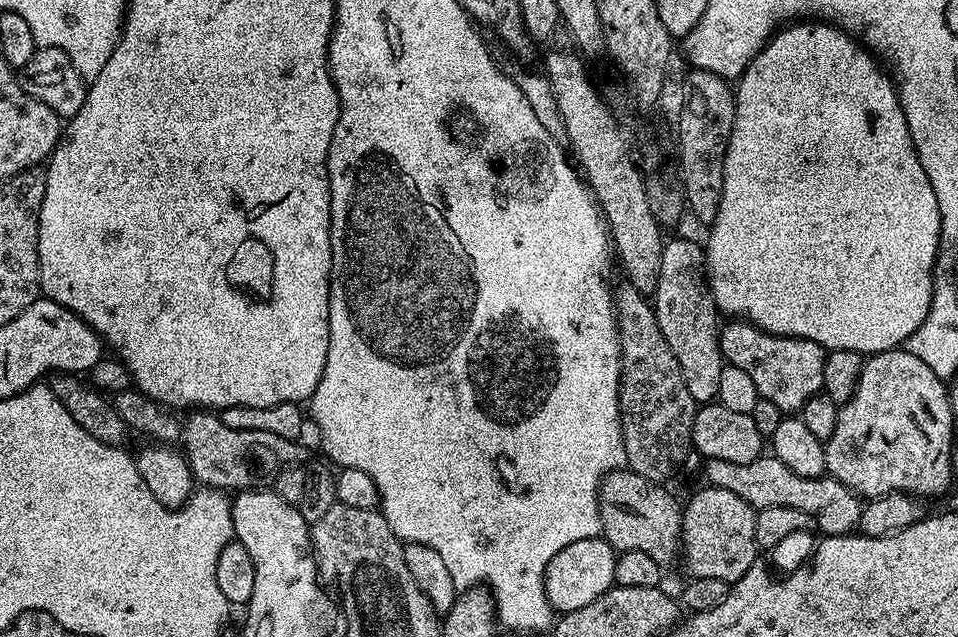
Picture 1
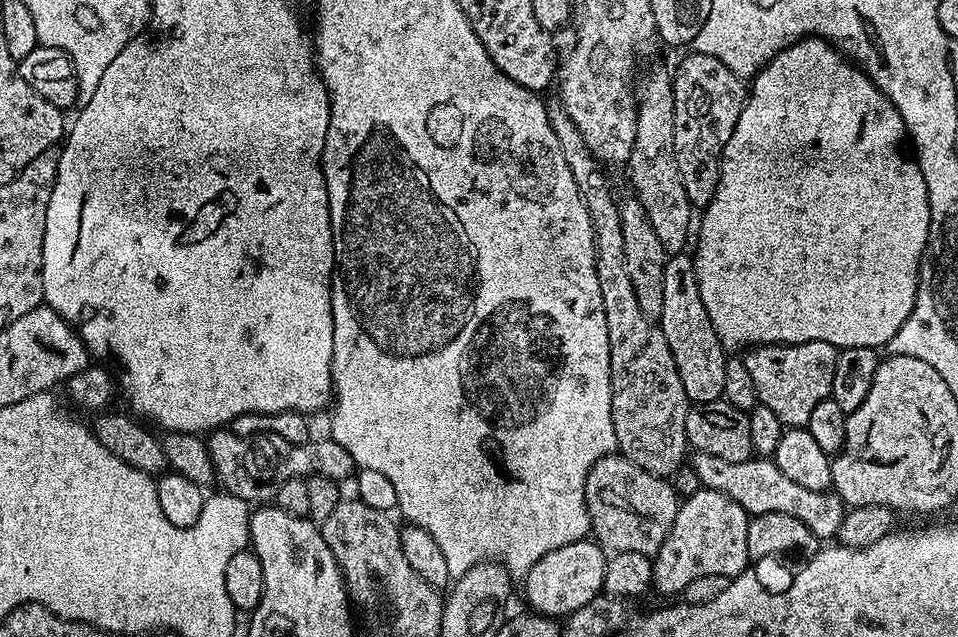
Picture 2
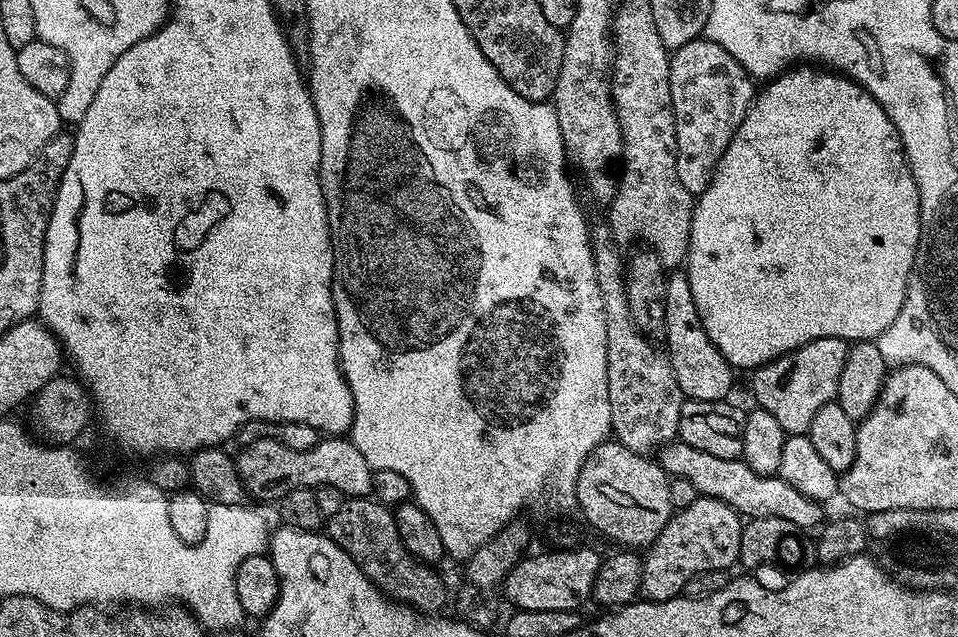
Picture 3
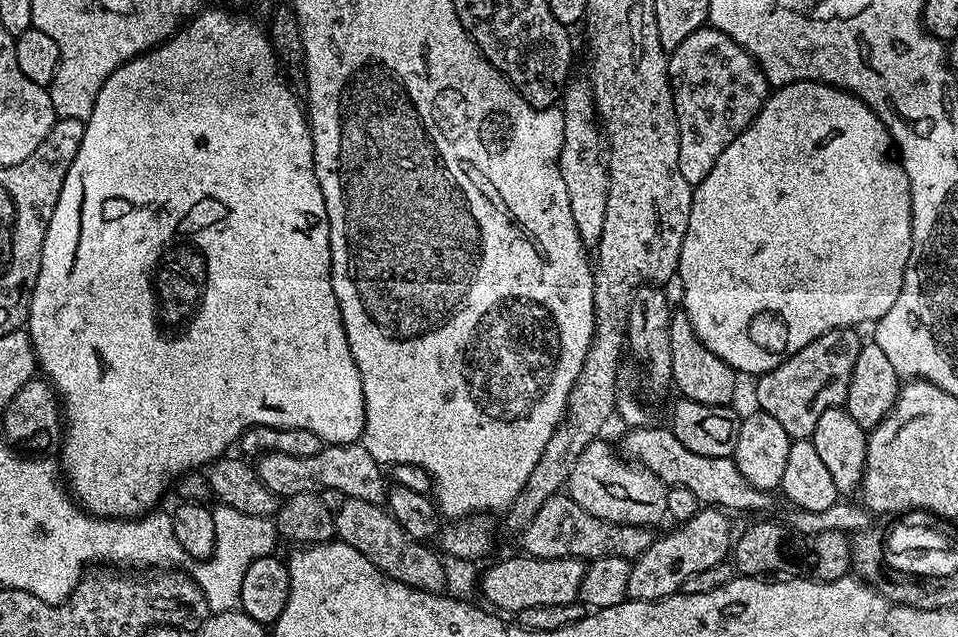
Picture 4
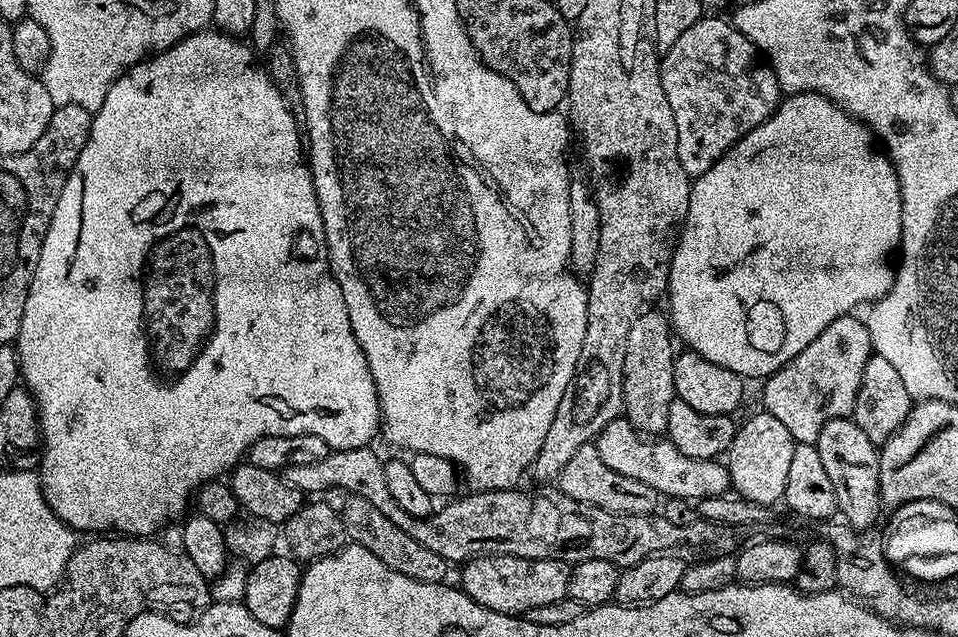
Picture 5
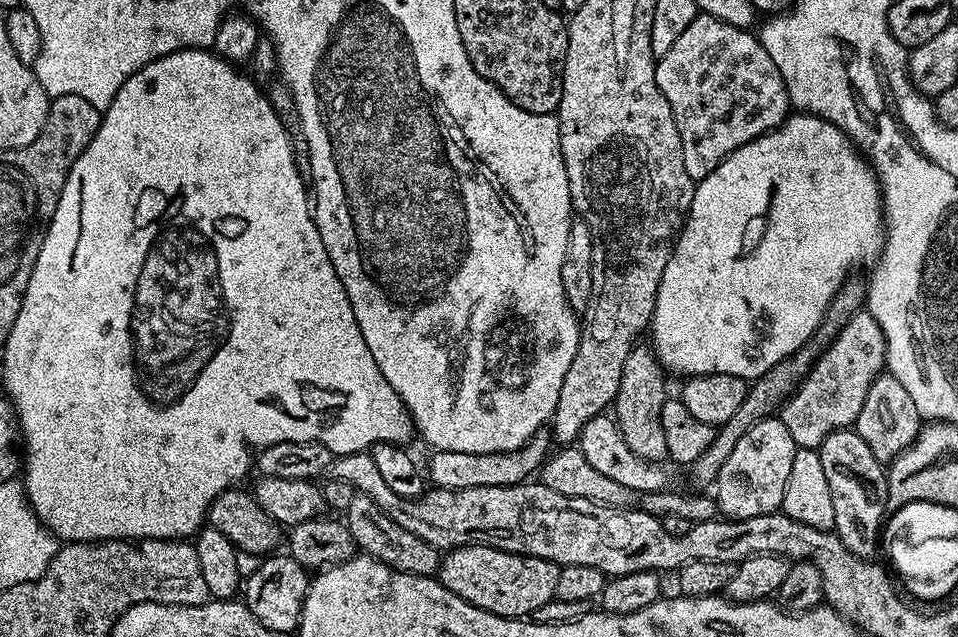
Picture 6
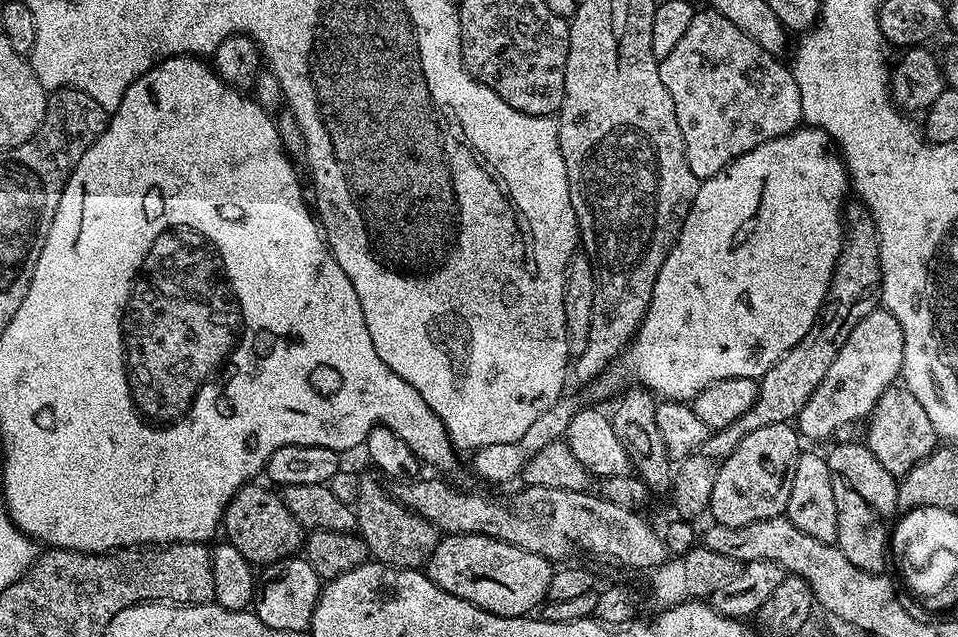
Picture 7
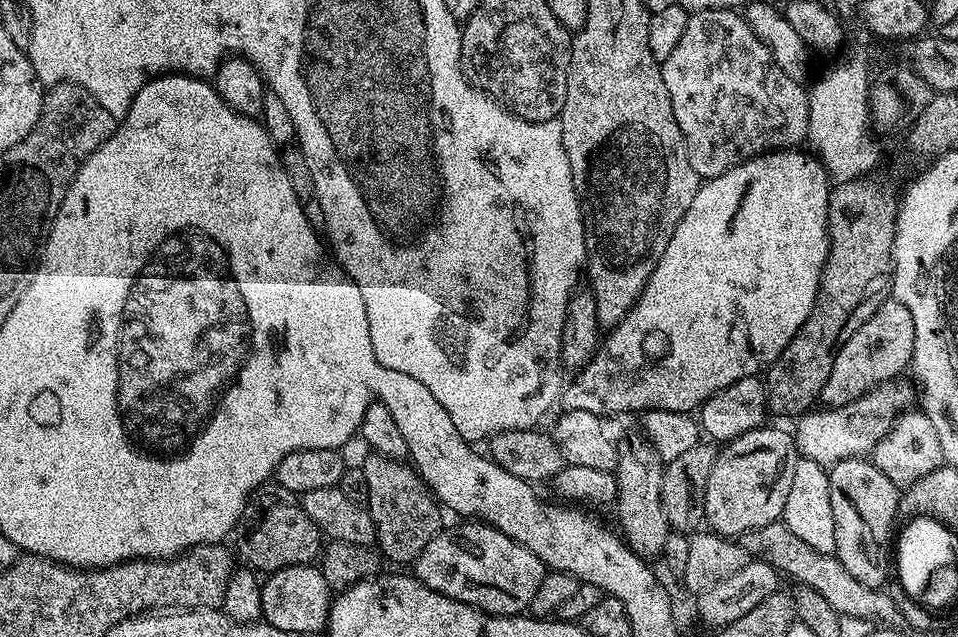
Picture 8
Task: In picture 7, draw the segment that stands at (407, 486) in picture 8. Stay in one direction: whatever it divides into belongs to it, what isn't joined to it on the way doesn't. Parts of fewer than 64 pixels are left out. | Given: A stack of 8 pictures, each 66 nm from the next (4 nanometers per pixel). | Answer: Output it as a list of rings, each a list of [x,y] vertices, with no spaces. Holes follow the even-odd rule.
[[[365,475],[361,479],[358,502],[354,506],[358,534],[366,542],[371,559],[389,568],[423,569],[436,549],[436,528],[430,521],[405,508],[393,493],[391,496],[375,480],[375,475],[372,476]]]

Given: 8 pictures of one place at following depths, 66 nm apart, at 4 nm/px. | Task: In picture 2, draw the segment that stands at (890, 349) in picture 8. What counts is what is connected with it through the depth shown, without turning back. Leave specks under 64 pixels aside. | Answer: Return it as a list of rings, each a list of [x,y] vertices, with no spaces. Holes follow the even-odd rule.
[[[821,340],[801,344],[762,344],[747,349],[742,359],[754,380],[759,403],[770,406],[785,428],[803,428],[810,422],[810,410],[832,395],[837,351],[833,344]]]

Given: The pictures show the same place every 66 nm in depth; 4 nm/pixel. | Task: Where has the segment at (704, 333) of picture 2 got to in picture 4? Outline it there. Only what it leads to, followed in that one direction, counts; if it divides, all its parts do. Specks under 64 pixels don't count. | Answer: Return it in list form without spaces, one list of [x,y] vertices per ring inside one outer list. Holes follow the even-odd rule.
[[[682,310],[672,313],[670,322],[670,370],[672,384],[680,391],[679,395],[686,400],[702,402],[706,406],[731,405],[736,396],[736,379],[738,373],[714,350],[706,350],[706,346],[696,337],[690,318]]]

